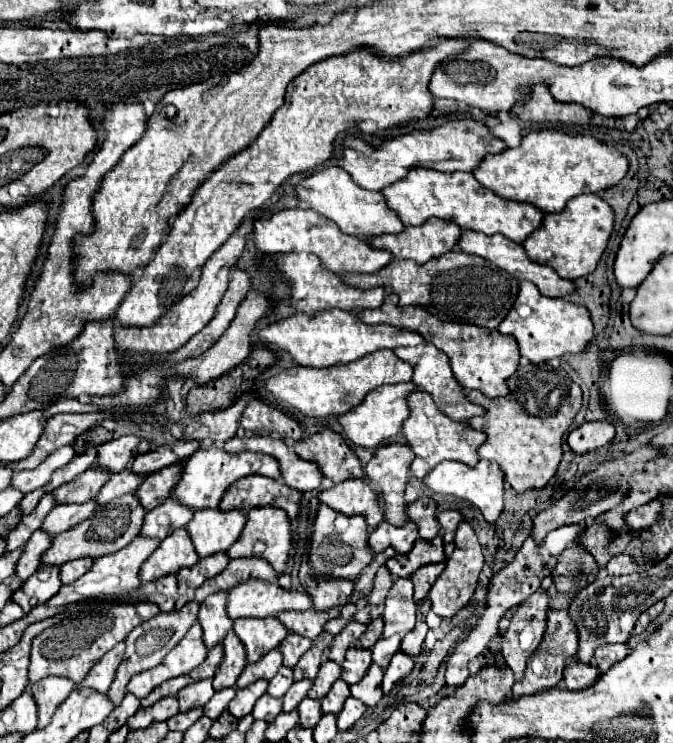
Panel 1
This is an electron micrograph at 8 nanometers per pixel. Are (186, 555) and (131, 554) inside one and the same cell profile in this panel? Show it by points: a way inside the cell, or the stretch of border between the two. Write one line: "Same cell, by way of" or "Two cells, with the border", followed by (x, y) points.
Two cells, with the border (143, 586), (139, 578), (139, 572), (146, 559), (158, 549), (161, 540)

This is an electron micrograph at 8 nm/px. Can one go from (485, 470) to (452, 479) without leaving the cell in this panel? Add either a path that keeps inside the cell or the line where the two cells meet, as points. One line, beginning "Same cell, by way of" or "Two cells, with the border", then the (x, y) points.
Same cell, by way of (469, 478)

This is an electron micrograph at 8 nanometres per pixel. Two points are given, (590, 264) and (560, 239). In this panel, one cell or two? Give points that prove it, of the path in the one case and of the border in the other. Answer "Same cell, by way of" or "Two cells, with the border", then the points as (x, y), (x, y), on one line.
Same cell, by way of (587, 253), (577, 247)

